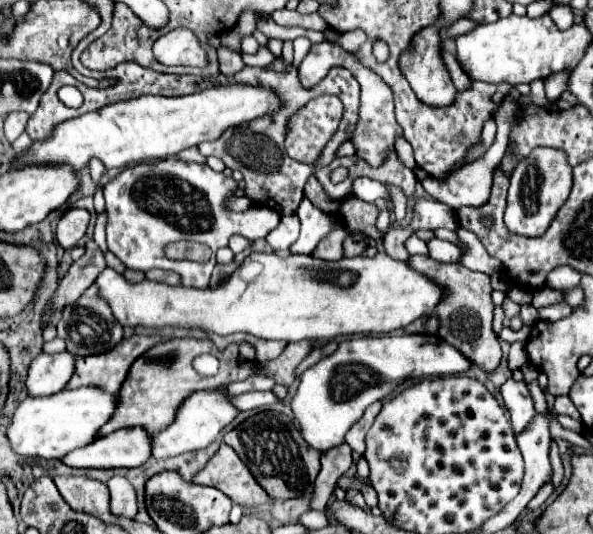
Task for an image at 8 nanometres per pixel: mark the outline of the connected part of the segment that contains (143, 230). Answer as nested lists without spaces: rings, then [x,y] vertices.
[[[164,159],[154,163],[140,163],[134,167],[124,169],[120,175],[116,175],[112,181],[108,181],[102,189],[106,199],[106,241],[108,249],[126,265],[126,269],[134,271],[148,271],[148,269],[164,269],[180,275],[180,283],[188,287],[206,287],[212,277],[212,269],[216,265],[216,259],[212,257],[208,263],[192,263],[192,261],[172,261],[164,255],[164,247],[174,241],[196,241],[208,245],[212,251],[218,251],[220,247],[228,245],[230,235],[240,233],[248,241],[264,239],[278,223],[280,215],[268,207],[252,207],[242,213],[232,213],[224,209],[224,199],[232,197],[232,191],[236,189],[236,181],[232,177],[226,177],[224,173],[212,171],[208,165],[198,163],[186,163],[178,159]]]

